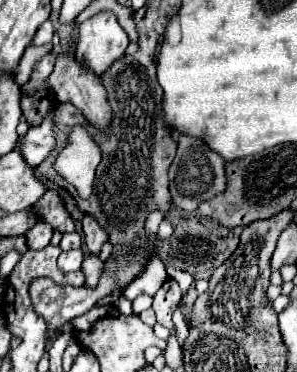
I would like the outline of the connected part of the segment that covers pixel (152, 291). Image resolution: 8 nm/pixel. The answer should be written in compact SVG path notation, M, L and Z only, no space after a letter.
M151 258L151 262L147 264L145 272L131 282L131 286L127 288L127 292L123 292L129 300L135 300L141 294L149 294L155 296L157 290L161 288L161 284L167 280L167 272L165 272L165 264L159 258Z

